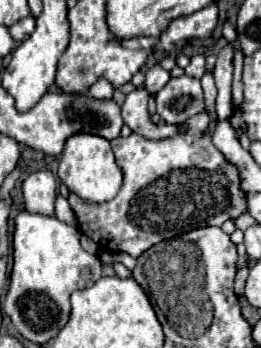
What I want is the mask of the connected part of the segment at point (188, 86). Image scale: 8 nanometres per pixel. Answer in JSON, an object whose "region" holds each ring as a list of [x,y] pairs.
{"region":[[[183,75],[169,83],[155,97],[157,113],[165,123],[183,123],[185,119],[207,111],[199,79]]]}

